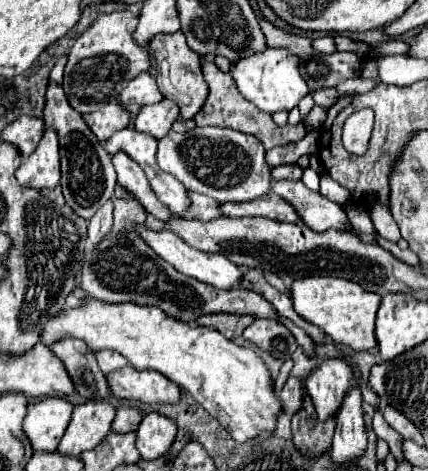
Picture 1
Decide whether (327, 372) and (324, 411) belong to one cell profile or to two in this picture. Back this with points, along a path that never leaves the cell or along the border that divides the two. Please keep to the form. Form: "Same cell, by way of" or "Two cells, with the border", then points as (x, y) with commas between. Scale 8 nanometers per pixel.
Same cell, by way of (322, 403)

